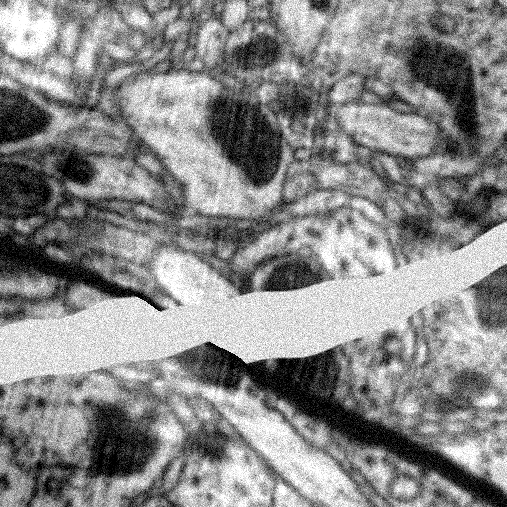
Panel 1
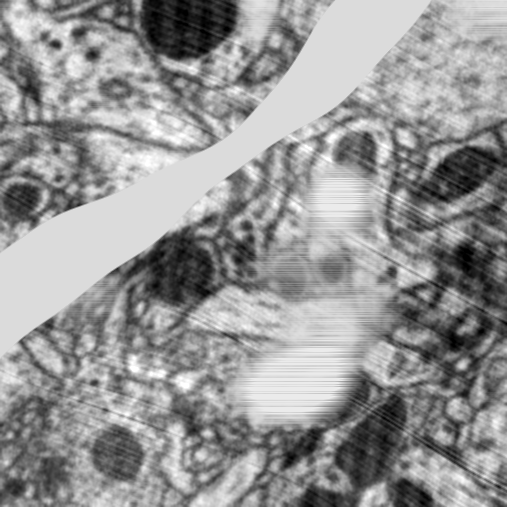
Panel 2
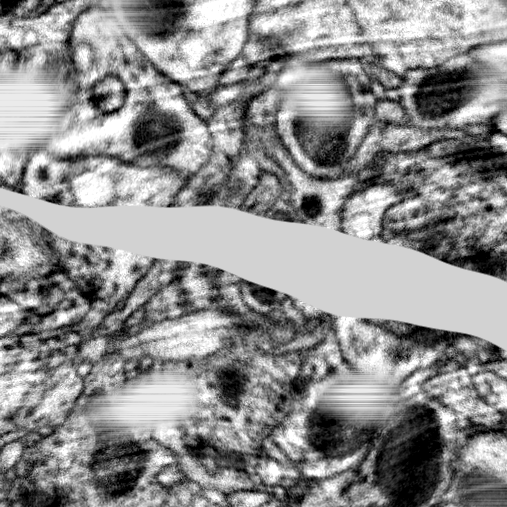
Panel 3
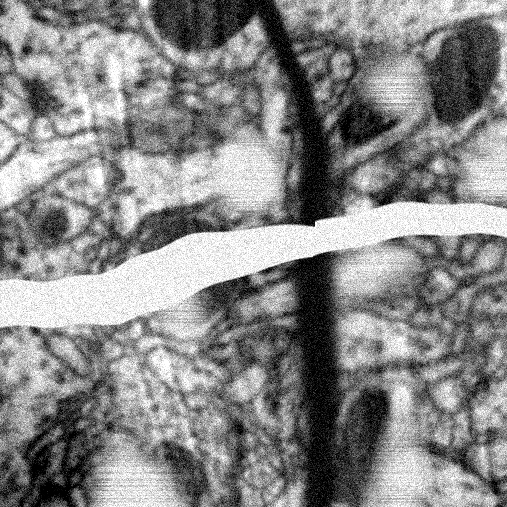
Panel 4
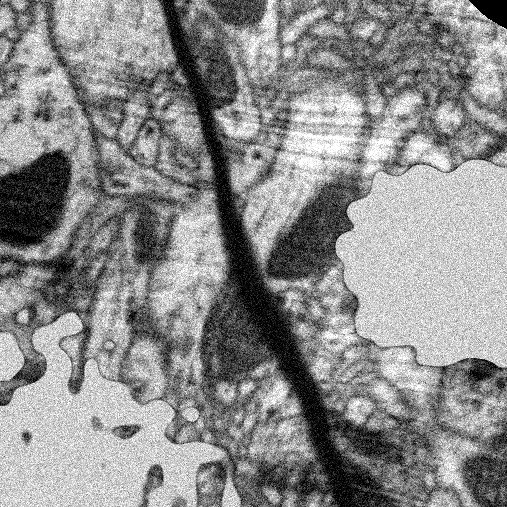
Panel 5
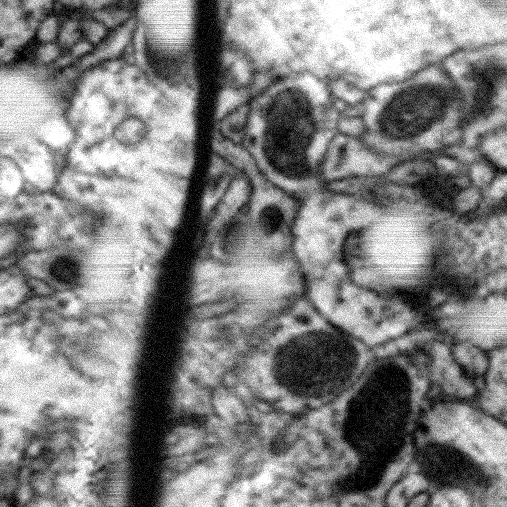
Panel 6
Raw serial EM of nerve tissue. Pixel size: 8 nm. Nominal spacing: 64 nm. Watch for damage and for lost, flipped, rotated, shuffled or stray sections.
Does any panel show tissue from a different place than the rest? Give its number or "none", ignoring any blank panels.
none

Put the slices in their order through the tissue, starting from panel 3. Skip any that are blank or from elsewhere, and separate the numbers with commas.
3, 6, 2, 4, 5, 1

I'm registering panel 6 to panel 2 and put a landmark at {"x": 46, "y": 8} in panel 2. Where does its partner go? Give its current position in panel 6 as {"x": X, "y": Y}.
{"x": 65, "y": 54}

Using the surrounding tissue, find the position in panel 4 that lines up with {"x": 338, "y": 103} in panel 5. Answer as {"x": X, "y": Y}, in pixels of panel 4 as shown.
{"x": 414, "y": 279}

